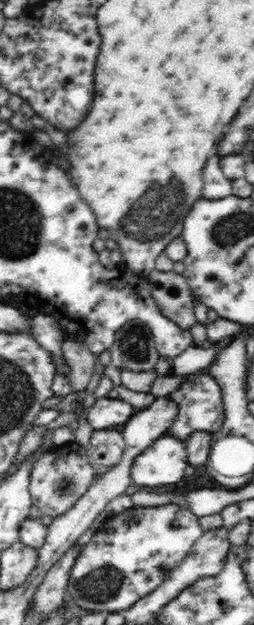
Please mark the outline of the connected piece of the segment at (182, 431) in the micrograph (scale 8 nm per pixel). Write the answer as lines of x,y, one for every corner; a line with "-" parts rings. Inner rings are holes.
203,374
191,376
189,382
185,382
179,390
171,394
171,401
177,405
177,413
172,424
165,430
165,435
171,435
185,443
185,440
195,431
213,434
223,426
225,413
223,393
221,393
221,387
214,378
203,376

